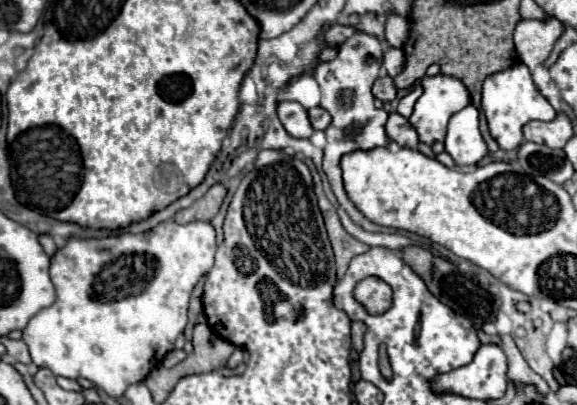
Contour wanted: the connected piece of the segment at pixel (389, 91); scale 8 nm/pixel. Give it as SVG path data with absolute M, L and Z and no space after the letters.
M380 77L380 79L376 79L372 93L380 101L392 101L396 97L396 85L394 85L392 77Z

